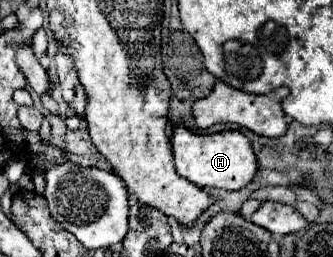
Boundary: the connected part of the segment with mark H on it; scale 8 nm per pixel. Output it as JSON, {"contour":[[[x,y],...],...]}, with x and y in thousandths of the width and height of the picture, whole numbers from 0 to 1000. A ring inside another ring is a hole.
{"contour":[[[532,479],[514,525],[514,572],[526,603],[532,673],[604,735],[652,728],[652,735],[712,743],[730,735],[772,673],[772,619],[760,572],[748,541],[718,510],[598,525],[568,510],[550,479]]]}

